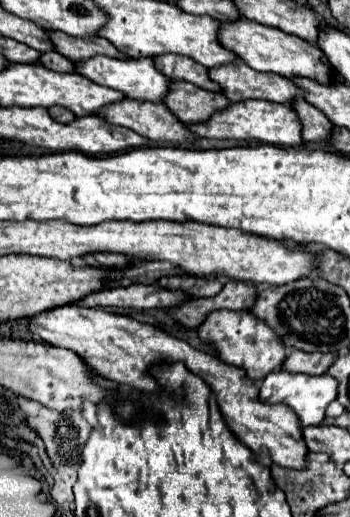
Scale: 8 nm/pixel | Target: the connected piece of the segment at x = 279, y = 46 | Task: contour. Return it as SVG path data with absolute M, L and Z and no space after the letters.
M241 18L237 22L221 24L219 42L225 44L229 50L233 50L237 56L241 56L253 70L273 72L273 74L281 74L281 76L289 76L289 78L297 78L297 76L311 78L311 80L317 80L319 84L333 82L333 78L331 78L333 72L325 64L325 54L321 50L317 50L315 44L309 44L297 36L285 34L277 28L263 26L263 24L251 22L247 18Z

